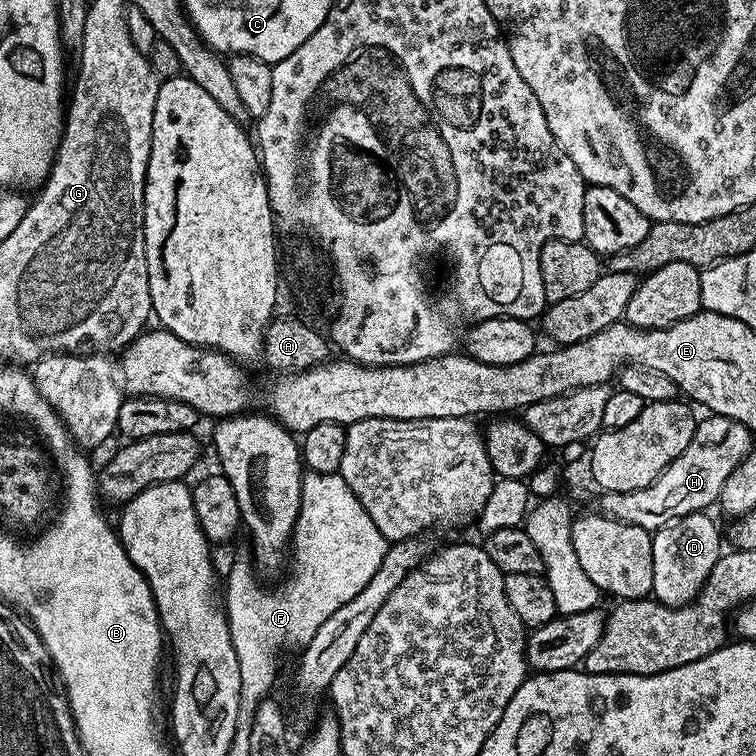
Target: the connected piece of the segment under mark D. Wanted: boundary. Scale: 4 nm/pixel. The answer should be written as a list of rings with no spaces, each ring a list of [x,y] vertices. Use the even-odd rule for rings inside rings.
[[[707,511],[692,512],[688,516],[684,516],[681,520],[673,520],[671,524],[667,524],[665,528],[658,528],[652,533],[652,553],[654,554],[654,582],[652,583],[651,595],[659,600],[661,604],[670,606],[671,608],[681,608],[683,604],[691,604],[696,599],[697,594],[702,590],[702,586],[706,582],[706,578],[710,574],[710,570],[714,570],[714,562],[718,562],[722,555],[722,547],[720,548],[720,538],[722,542],[722,532],[716,529],[714,521],[708,517]]]

